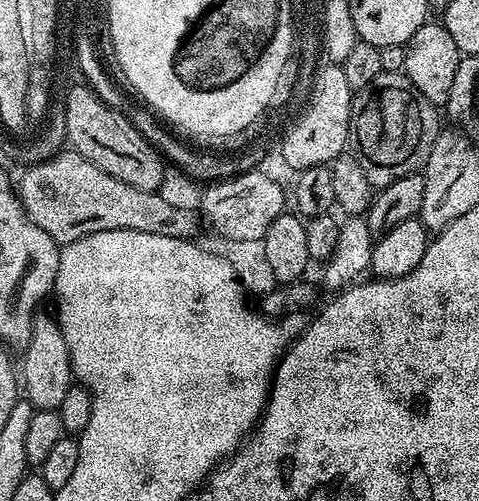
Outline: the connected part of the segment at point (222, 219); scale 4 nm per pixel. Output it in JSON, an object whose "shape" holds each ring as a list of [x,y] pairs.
{"shape":[[[262,169],[250,170],[248,174],[237,174],[234,178],[224,178],[221,182],[212,182],[206,187],[203,194],[203,210],[201,214],[204,219],[211,221],[211,226],[219,234],[224,234],[231,244],[255,244],[263,239],[269,224],[277,220],[279,214],[284,213],[283,190],[267,174],[262,174]]]}

